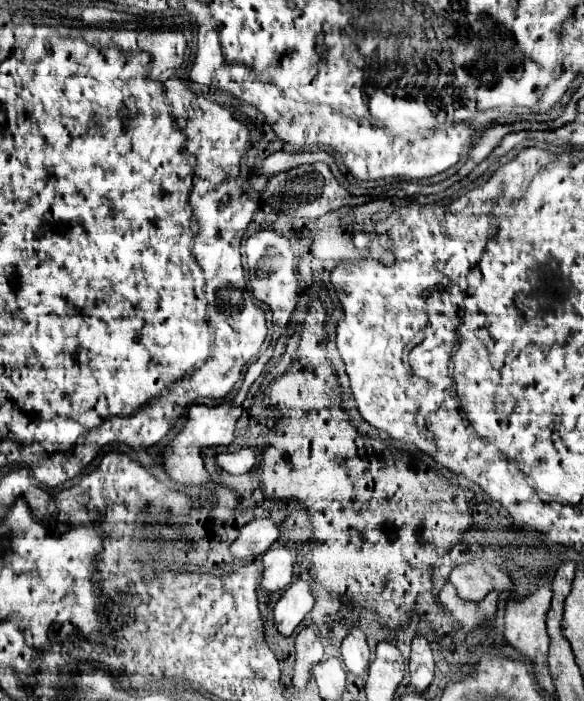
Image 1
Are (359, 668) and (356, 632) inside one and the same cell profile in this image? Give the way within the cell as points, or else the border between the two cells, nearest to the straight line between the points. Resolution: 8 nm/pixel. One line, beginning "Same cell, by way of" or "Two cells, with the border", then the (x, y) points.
Same cell, by way of (355, 650)

